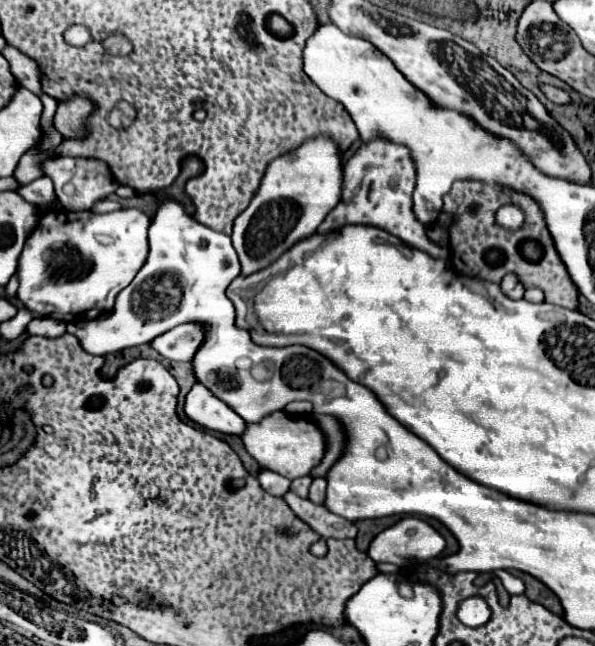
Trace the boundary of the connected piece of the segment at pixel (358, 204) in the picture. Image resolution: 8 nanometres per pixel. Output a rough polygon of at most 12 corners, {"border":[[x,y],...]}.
{"border":[[361,142],[343,200],[319,232],[371,224],[437,258],[413,214],[417,170],[403,144]]}

